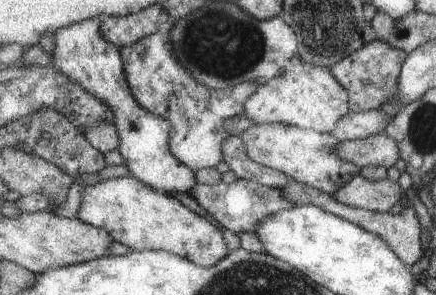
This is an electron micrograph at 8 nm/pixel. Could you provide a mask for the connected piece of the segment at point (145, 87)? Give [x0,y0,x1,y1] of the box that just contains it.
[121,29,260,171]

